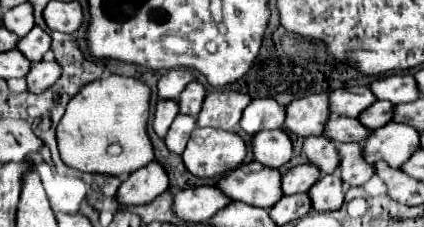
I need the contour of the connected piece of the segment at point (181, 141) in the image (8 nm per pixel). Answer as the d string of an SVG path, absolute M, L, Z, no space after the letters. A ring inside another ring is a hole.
M178 114L178 116L174 118L174 122L172 122L172 126L168 128L168 134L164 136L166 148L168 148L170 152L174 152L174 154L182 154L184 148L186 148L188 138L190 138L190 134L192 134L192 130L194 130L194 126L196 126L196 118Z

